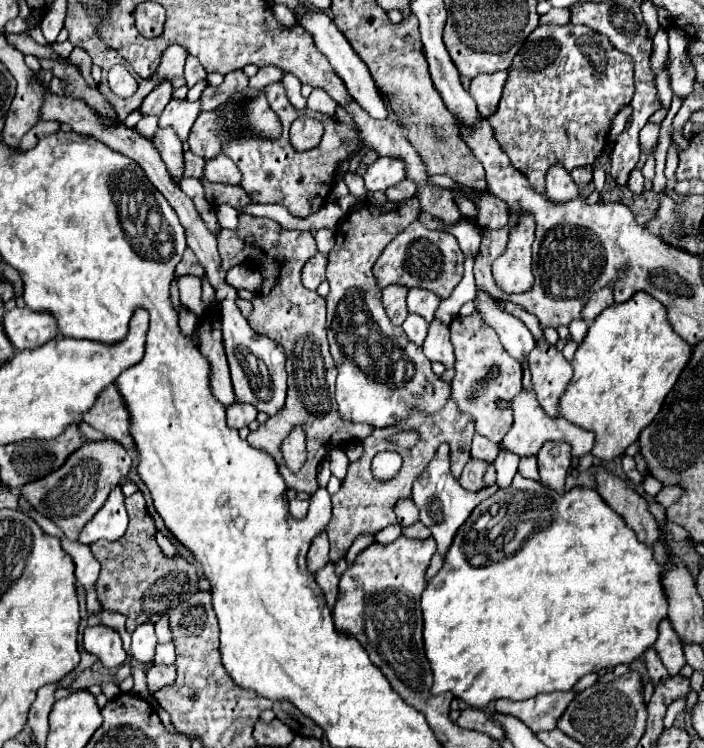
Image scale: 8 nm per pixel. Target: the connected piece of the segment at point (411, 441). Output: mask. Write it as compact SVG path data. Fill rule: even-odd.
M402 431L391 438L393 443L396 443L402 448L410 449L418 442L418 432Z

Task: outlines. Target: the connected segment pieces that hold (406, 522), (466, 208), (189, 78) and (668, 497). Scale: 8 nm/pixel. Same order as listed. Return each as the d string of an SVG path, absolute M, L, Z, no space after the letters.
M400 499L395 505L394 512L402 527L410 526L419 521L420 511L412 499Z
M454 197L454 201L462 215L476 217L476 205L463 197Z
M188 56L184 70L186 70L186 86L188 86L188 88L192 88L196 82L206 80L206 72L204 72L202 64L200 64L194 56Z
M670 486L670 488L662 488L662 490L656 494L656 502L658 502L662 508L666 508L666 506L674 504L680 496L682 496L682 488Z

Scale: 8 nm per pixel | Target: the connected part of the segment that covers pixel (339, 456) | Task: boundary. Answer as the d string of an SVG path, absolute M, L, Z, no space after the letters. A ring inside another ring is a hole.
M336 448L336 450L330 452L330 470L332 470L332 474L338 480L344 480L346 470L348 470L348 464L350 464L350 460L348 460L348 456L342 450Z

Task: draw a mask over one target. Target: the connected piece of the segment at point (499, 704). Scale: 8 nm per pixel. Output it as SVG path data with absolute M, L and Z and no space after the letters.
M552 692L552 694L540 694L524 702L512 702L512 700L496 700L496 712L504 716L516 716L522 720L532 732L552 730L556 728L556 720L566 710L566 706L572 702L576 694L570 692Z

